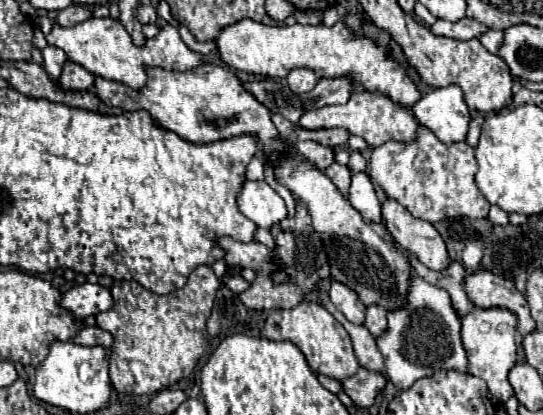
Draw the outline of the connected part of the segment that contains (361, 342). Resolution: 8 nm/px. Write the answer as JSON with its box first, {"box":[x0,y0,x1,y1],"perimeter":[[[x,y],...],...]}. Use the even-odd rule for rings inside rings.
{"box":[318,283,386,373],"perimeter":[[[320,283],[320,289],[318,289],[318,295],[322,299],[322,305],[344,325],[344,329],[348,331],[348,335],[352,337],[352,343],[354,343],[354,351],[356,351],[356,357],[360,361],[360,365],[368,371],[374,371],[374,373],[386,373],[386,367],[384,367],[384,359],[382,359],[382,353],[378,351],[376,347],[376,341],[374,337],[370,335],[370,331],[364,327],[364,325],[354,325],[350,323],[330,301],[328,301],[328,293],[326,293],[326,287]]]}

